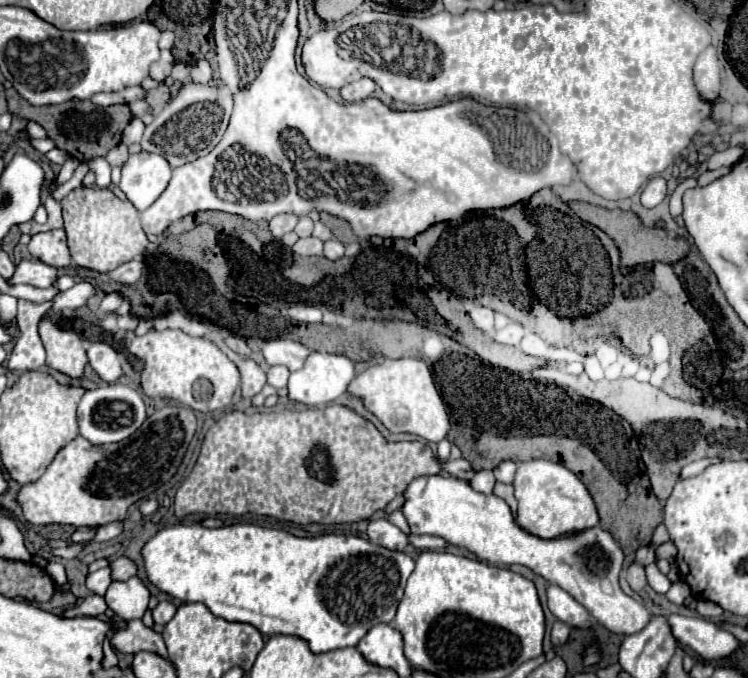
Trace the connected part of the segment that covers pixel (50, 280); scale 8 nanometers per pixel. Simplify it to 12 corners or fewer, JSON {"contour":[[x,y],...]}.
{"contour":[[20,260],[8,284],[50,288],[58,270],[44,262]]}

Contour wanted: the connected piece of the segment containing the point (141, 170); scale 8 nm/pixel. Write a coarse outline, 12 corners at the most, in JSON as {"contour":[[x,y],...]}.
{"contour":[[142,150],[118,186],[142,212],[164,192],[172,166]]}

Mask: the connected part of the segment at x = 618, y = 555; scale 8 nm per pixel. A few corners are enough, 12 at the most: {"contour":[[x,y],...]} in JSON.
{"contour":[[438,474],[406,488],[412,534],[490,564],[528,566],[610,632],[650,610],[622,592],[600,526],[540,540],[510,506]]}

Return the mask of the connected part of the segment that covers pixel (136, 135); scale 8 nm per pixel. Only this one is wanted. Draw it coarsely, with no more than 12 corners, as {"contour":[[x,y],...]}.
{"contour":[[132,118],[122,134],[122,142],[130,146],[140,142],[144,122]]}

